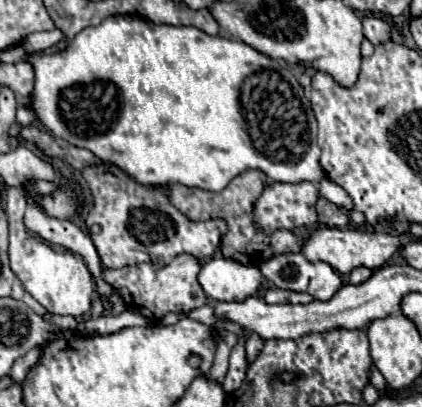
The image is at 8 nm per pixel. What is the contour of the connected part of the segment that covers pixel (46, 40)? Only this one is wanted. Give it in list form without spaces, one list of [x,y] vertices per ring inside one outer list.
[[[58,29],[42,31],[42,33],[30,33],[22,39],[22,47],[26,51],[44,51],[44,49],[56,45],[60,39],[62,39],[62,33]]]

